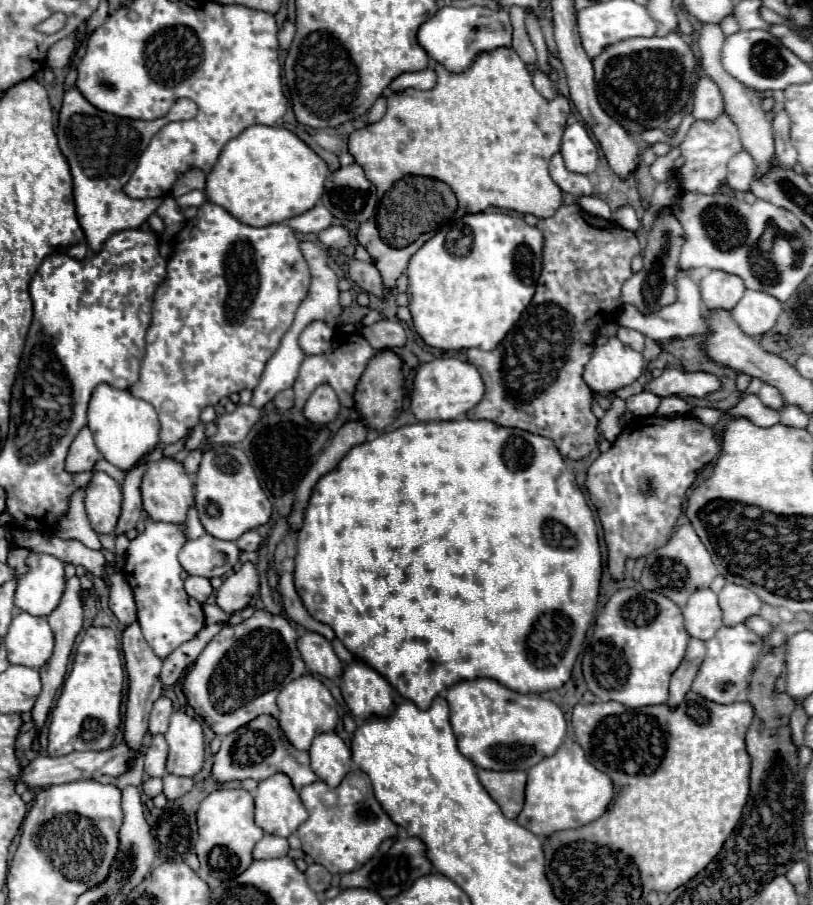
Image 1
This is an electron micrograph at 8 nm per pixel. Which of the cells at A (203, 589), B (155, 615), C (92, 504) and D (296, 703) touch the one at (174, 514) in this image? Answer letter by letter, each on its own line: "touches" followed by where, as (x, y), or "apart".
A: apart
B: touches (163, 521)
C: apart
D: apart

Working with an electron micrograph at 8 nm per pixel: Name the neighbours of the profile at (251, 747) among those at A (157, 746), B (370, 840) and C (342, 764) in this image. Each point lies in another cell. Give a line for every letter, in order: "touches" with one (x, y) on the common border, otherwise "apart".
A: apart
B: touches (307, 785)
C: touches (310, 766)

